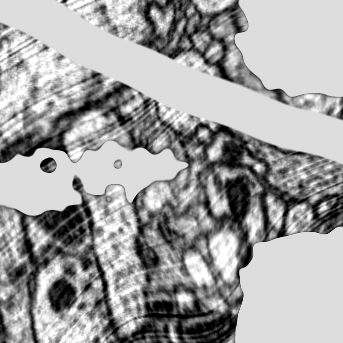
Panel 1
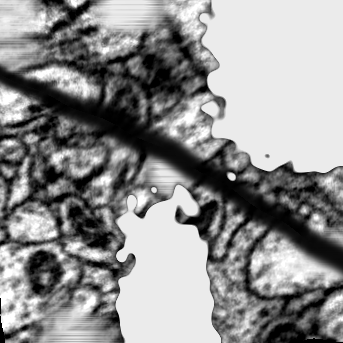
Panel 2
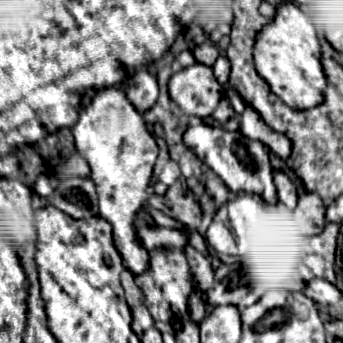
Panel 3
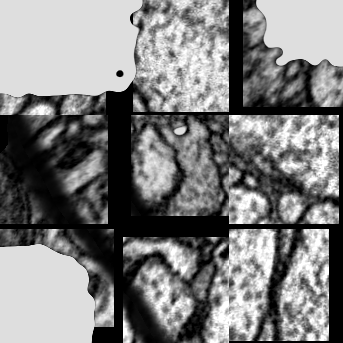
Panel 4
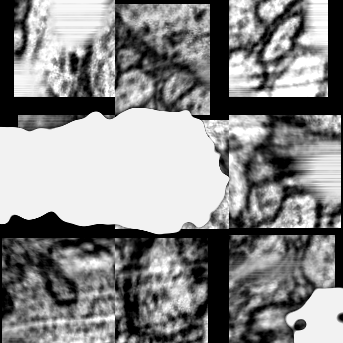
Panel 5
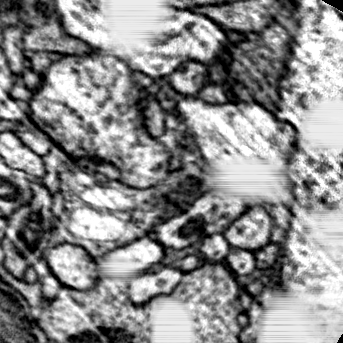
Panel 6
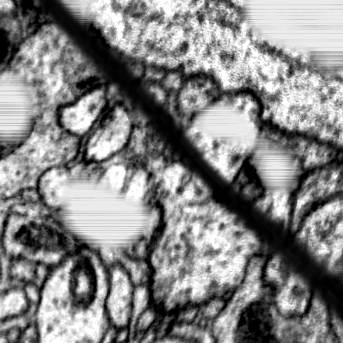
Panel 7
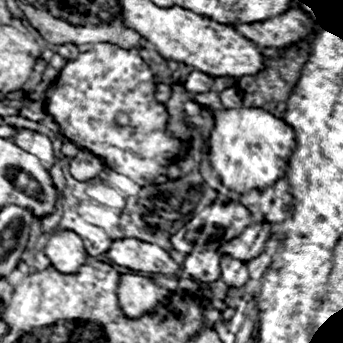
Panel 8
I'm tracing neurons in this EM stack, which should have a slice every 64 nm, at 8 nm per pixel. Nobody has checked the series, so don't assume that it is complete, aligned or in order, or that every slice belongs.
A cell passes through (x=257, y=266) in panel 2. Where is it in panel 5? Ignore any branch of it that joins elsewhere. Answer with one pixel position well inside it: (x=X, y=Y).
(x=61, y=289)

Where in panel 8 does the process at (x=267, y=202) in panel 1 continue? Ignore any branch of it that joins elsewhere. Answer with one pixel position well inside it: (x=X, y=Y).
(x=133, y=253)

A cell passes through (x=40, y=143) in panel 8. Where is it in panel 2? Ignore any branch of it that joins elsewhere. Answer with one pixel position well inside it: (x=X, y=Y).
(x=34, y=223)

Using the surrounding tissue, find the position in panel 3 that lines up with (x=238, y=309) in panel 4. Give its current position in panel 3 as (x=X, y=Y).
(x=69, y=296)

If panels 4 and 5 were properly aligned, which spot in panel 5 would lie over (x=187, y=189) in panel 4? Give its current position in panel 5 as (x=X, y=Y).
(x=97, y=310)

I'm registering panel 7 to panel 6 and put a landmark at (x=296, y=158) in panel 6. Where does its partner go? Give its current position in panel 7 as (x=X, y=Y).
(x=235, y=89)

